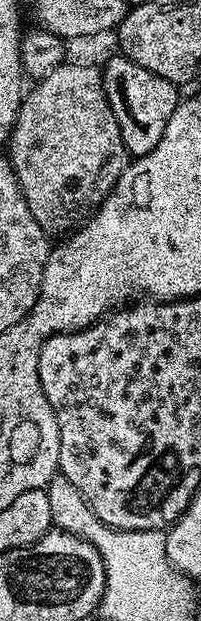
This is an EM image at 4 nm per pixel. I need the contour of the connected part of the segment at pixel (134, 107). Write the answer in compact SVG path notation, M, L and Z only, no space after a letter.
M116 56L103 65L105 94L119 123L125 150L129 152L130 158L136 159L150 153L155 143L163 139L167 119L171 119L179 100L179 89L167 79L147 71L147 67L139 67L139 63L130 61L128 57Z

